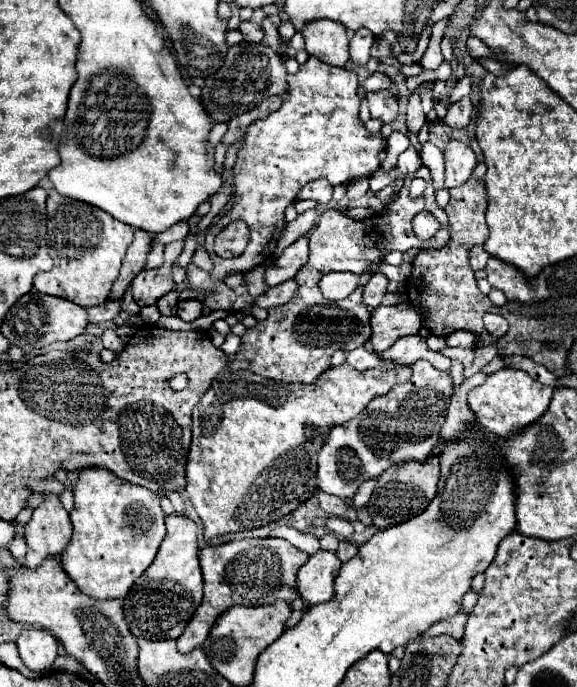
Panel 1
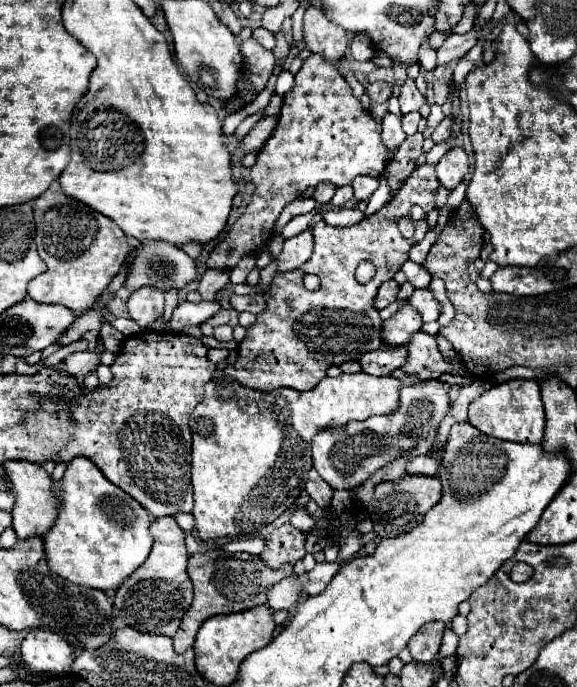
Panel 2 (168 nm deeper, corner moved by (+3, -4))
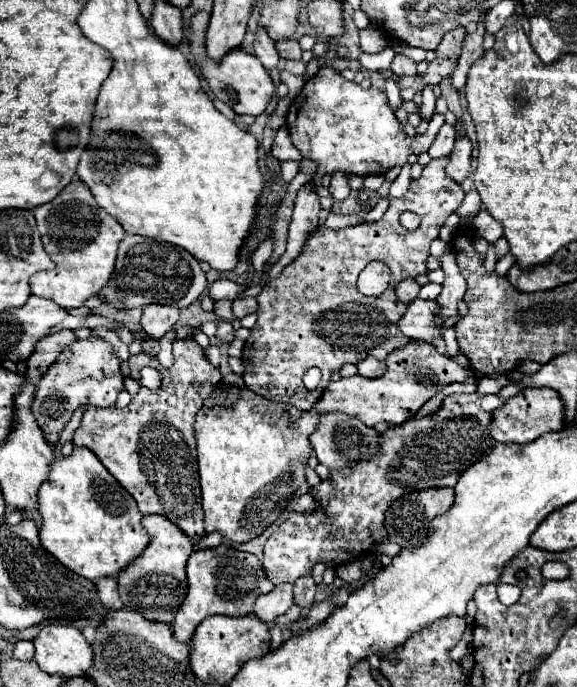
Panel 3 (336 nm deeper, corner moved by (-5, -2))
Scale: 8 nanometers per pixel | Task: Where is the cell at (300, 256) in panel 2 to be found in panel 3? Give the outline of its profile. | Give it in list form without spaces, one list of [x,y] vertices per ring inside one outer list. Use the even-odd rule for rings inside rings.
[[[300,188],[296,202],[294,202],[292,220],[288,226],[288,248],[286,248],[284,256],[270,268],[269,275],[265,280],[266,284],[277,278],[286,264],[290,264],[294,258],[298,258],[298,254],[302,252],[302,246],[308,240],[310,230],[314,230],[318,226],[318,212],[320,212],[318,194],[314,190]]]

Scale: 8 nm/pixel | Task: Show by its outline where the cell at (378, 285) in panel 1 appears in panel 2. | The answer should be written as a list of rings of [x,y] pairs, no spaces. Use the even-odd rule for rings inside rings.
[[[388,280],[388,282],[384,282],[380,288],[378,288],[378,294],[376,294],[376,298],[374,298],[374,306],[378,306],[378,310],[382,310],[382,308],[386,308],[390,302],[394,302],[396,300],[396,294],[398,294],[398,282],[394,282],[394,280]]]

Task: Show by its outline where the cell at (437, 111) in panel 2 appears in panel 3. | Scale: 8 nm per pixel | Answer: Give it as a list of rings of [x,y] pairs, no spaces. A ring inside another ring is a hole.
[[[320,68],[316,76],[312,76],[304,88],[300,90],[300,94],[294,98],[294,102],[290,104],[288,110],[288,130],[290,130],[290,138],[292,144],[300,150],[300,154],[304,158],[310,158],[314,162],[318,162],[318,172],[314,176],[314,180],[320,180],[326,174],[332,174],[336,170],[344,172],[344,174],[358,174],[358,176],[370,176],[370,174],[386,174],[390,168],[394,166],[404,166],[408,162],[410,154],[422,154],[428,152],[428,148],[432,146],[438,130],[444,124],[444,116],[442,114],[434,114],[434,118],[430,120],[430,126],[424,134],[416,134],[414,138],[410,138],[402,128],[400,122],[396,120],[386,92],[378,90],[378,88],[360,88],[360,84],[350,82],[346,78],[340,76],[340,72],[332,70],[332,68]]]

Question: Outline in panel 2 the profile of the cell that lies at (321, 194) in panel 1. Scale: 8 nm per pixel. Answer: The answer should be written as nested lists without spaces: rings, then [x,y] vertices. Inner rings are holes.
[[[322,182],[322,184],[318,184],[318,186],[316,186],[316,190],[314,190],[314,196],[312,196],[312,198],[314,198],[320,206],[326,206],[326,204],[332,200],[334,192],[336,192],[336,186],[334,186],[334,184]]]

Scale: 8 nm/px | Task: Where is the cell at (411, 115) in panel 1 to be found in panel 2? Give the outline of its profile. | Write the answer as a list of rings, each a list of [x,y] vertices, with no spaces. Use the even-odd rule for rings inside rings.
[[[408,78],[400,90],[400,110],[402,112],[414,112],[414,110],[420,110],[424,104],[426,104],[426,98],[418,92],[416,84],[412,78]]]

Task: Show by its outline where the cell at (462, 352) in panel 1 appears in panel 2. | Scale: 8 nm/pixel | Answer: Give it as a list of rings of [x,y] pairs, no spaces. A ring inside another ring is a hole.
[[[404,306],[392,318],[382,324],[382,336],[386,346],[402,346],[408,344],[410,338],[420,330],[422,318],[412,306]]]

